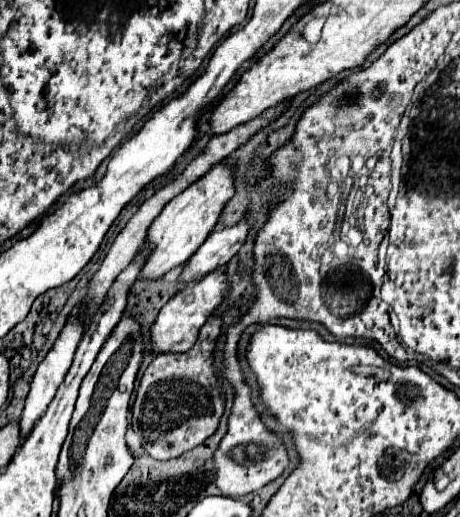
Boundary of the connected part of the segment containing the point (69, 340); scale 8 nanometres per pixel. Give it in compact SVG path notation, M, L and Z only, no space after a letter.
M73 318L67 320L65 328L61 330L57 342L53 344L53 348L49 350L47 358L39 364L35 376L33 376L33 382L31 382L31 392L27 396L27 402L25 402L25 408L23 408L23 414L21 414L21 420L19 420L19 428L21 428L21 438L27 438L33 430L33 426L43 418L45 410L49 408L53 396L57 394L57 388L61 386L61 382L65 380L69 368L71 368L71 362L73 362L73 356L75 356L75 350L77 350L77 344L81 342L81 336L83 336L83 326L77 324Z

